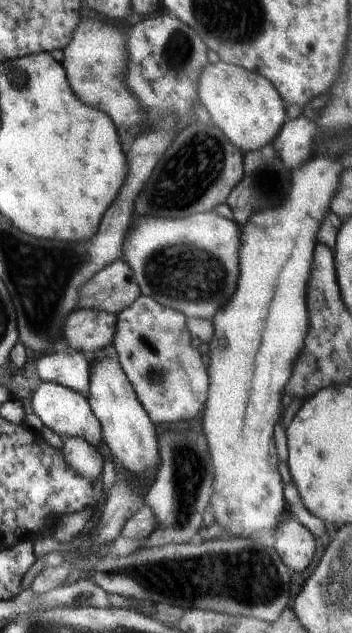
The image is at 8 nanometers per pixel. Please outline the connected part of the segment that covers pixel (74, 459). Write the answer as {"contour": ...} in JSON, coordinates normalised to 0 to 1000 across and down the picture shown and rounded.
{"contour":[[[196,690],[182,697],[179,712],[196,731],[267,765],[295,742],[295,724],[278,706],[233,690]]]}

